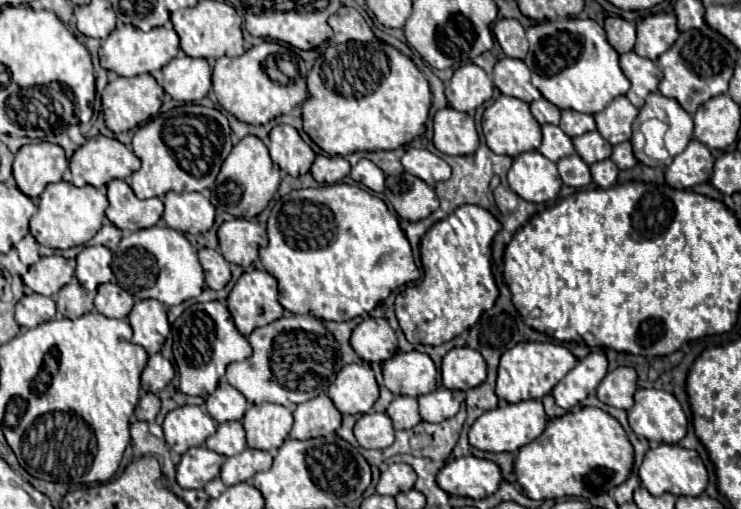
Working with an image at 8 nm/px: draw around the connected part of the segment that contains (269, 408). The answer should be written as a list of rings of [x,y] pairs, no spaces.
[[[280,404],[248,406],[244,414],[244,430],[250,448],[280,448],[292,428],[292,412]]]

